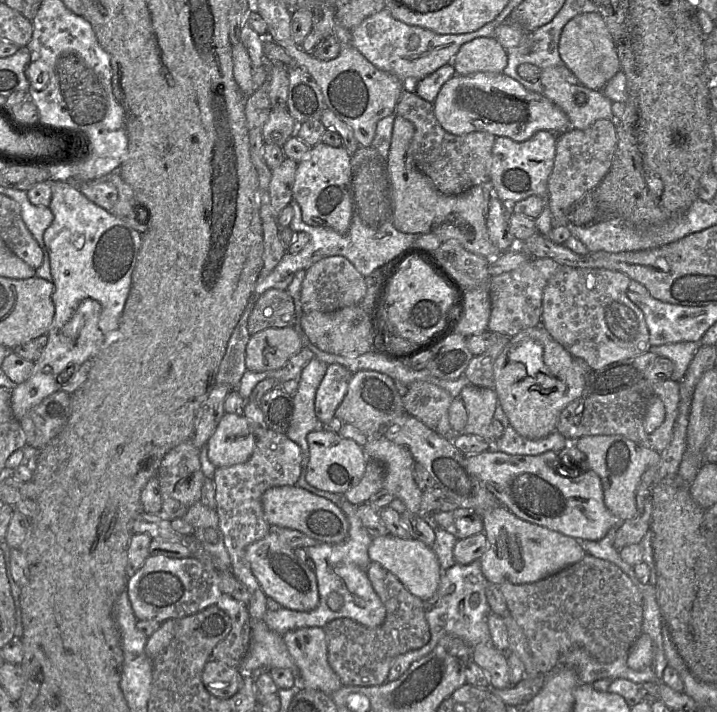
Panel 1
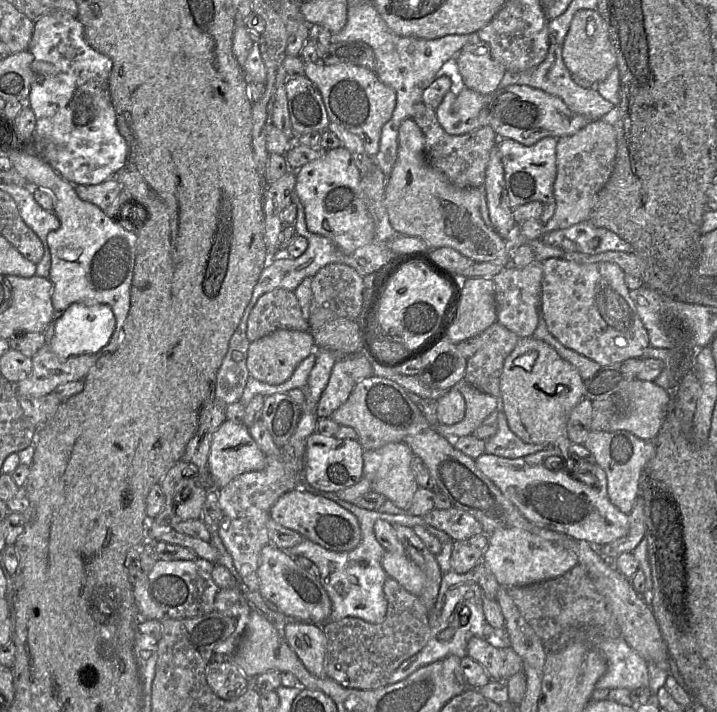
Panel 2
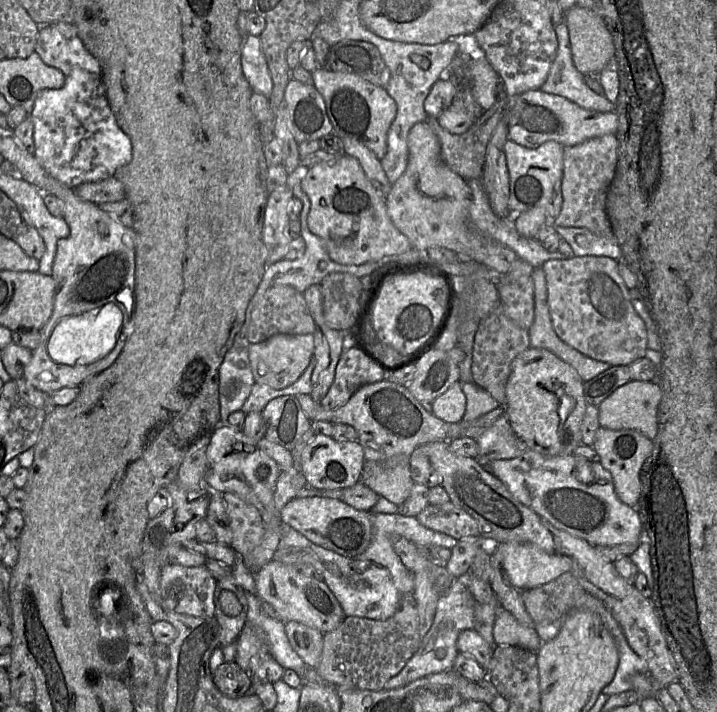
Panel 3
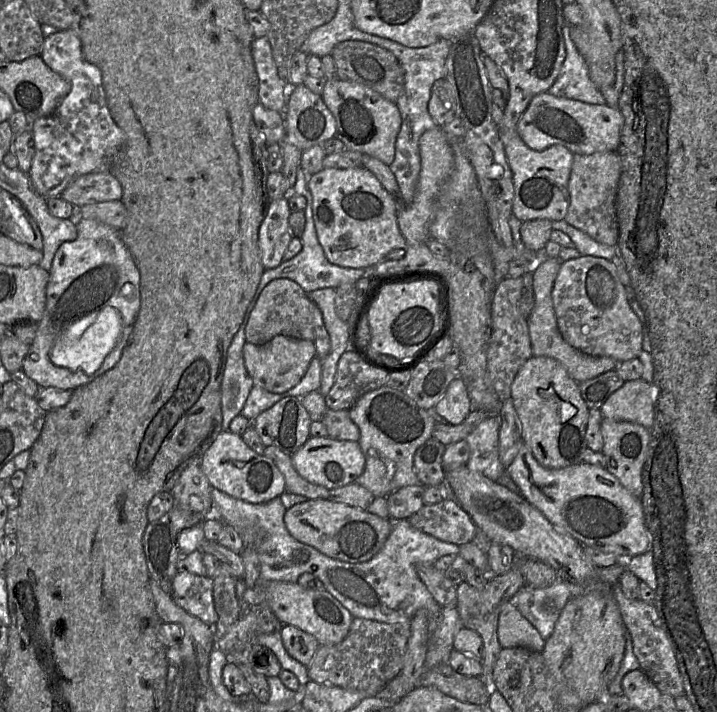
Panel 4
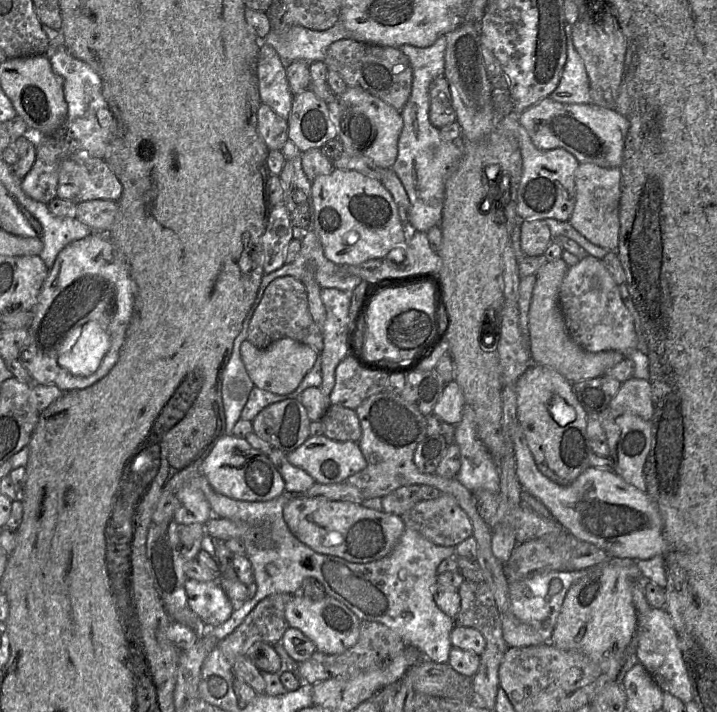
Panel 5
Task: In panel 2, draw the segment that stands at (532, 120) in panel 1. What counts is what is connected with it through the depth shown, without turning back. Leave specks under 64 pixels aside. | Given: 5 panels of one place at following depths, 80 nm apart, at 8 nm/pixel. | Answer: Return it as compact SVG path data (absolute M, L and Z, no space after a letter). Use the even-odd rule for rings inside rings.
M451 72L453 89L444 96L435 110L441 127L450 135L462 135L483 126L491 126L498 138L510 138L530 146L551 136L556 139L575 134L591 120L573 112L557 96L531 86L511 84L491 94L481 94L466 87L459 87L459 73Z

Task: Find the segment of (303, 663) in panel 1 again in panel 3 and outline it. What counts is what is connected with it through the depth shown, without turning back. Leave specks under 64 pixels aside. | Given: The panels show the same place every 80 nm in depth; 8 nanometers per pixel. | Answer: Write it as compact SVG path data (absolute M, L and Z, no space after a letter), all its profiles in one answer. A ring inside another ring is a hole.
M296 621L285 622L285 633L296 654L308 667L316 669L321 660L324 635Z

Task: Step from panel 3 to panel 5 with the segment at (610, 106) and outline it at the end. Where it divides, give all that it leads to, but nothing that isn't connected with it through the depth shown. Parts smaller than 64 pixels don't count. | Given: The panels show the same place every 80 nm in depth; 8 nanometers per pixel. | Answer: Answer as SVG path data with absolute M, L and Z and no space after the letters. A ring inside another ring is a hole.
M566 22L564 27L567 41L567 59L560 81L549 97L565 104L590 104L589 79L584 62L573 44L572 26Z

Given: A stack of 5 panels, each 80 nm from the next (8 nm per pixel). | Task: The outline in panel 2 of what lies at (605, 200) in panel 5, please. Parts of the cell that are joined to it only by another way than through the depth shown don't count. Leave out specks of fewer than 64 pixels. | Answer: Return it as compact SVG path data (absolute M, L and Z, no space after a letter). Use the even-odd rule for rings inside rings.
M600 119L591 121L575 134L557 139L557 175L554 182L556 208L554 215L543 226L541 239L553 230L587 222L597 202L598 193L609 180L616 160L617 139L614 125Z

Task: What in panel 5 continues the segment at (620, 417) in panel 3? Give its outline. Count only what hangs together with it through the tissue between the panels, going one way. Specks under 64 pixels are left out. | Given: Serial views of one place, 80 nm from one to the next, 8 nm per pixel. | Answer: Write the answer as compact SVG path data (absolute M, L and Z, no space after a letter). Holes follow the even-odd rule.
M631 377L622 382L609 406L613 409L626 409L644 420L651 420L653 404L649 380Z

